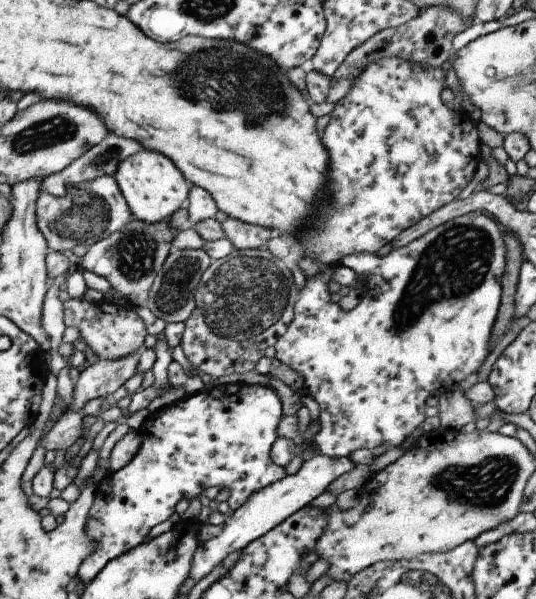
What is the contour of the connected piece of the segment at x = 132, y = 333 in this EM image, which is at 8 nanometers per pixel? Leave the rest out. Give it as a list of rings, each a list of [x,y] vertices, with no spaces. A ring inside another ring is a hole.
[[[72,298],[63,302],[65,322],[68,327],[76,327],[80,336],[102,360],[115,360],[126,357],[144,348],[146,322],[134,311],[110,300],[93,302],[86,298]]]

